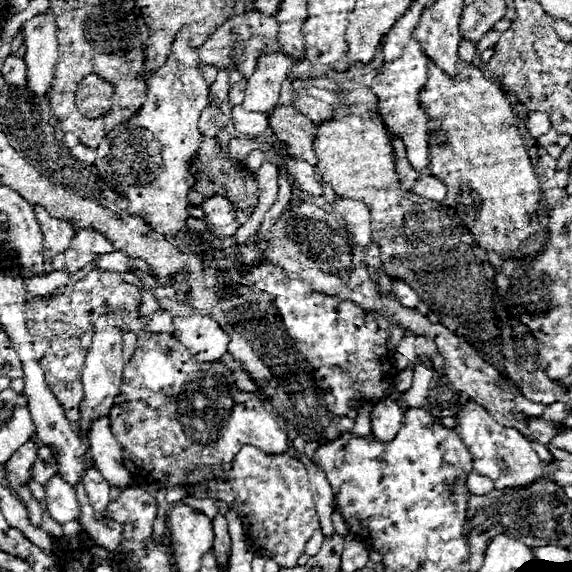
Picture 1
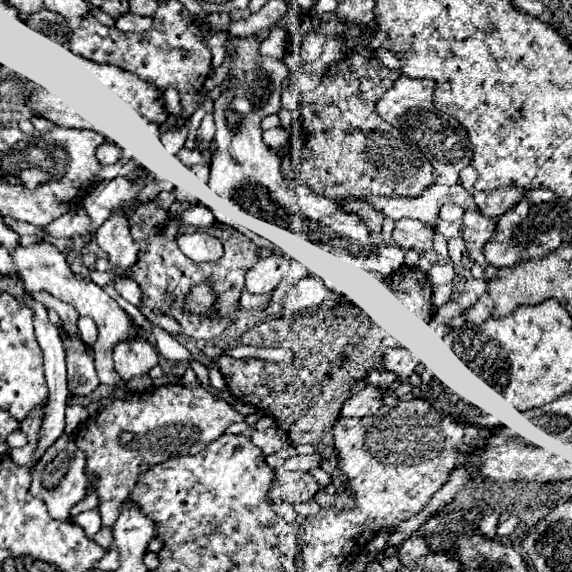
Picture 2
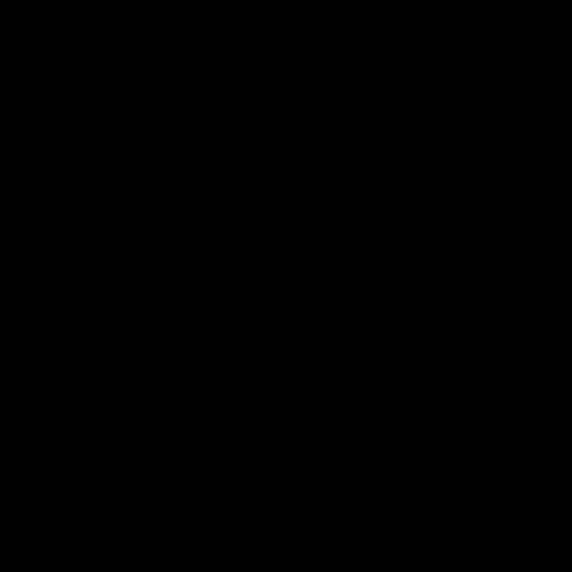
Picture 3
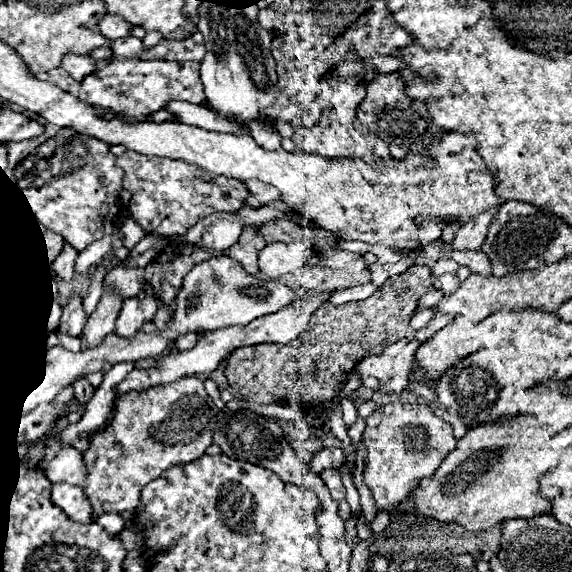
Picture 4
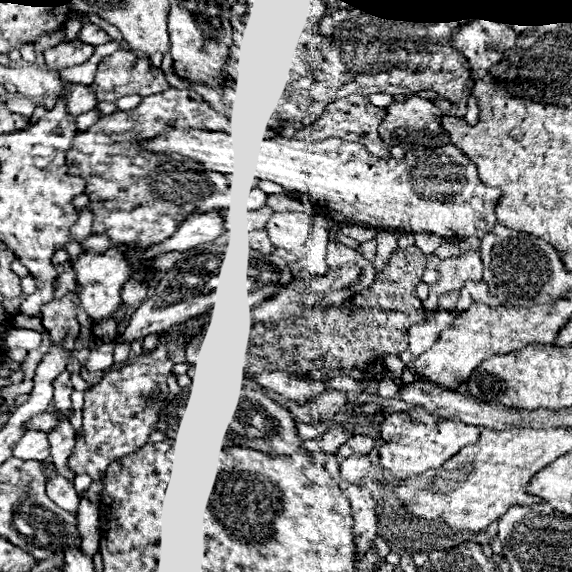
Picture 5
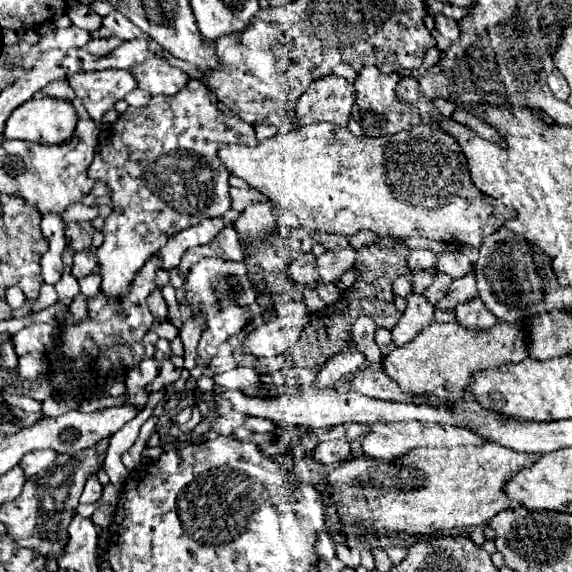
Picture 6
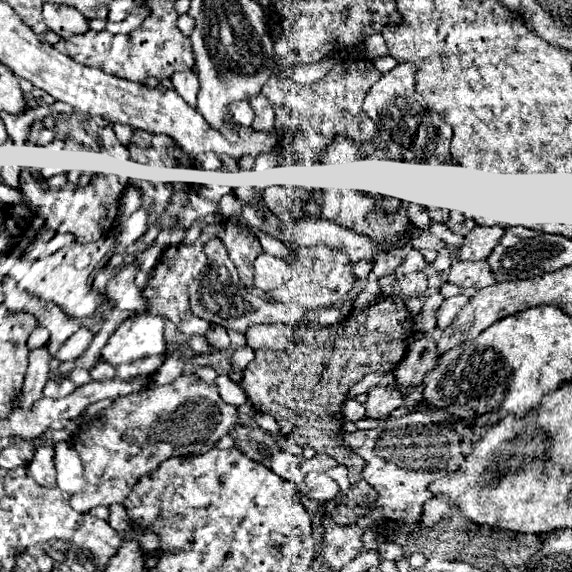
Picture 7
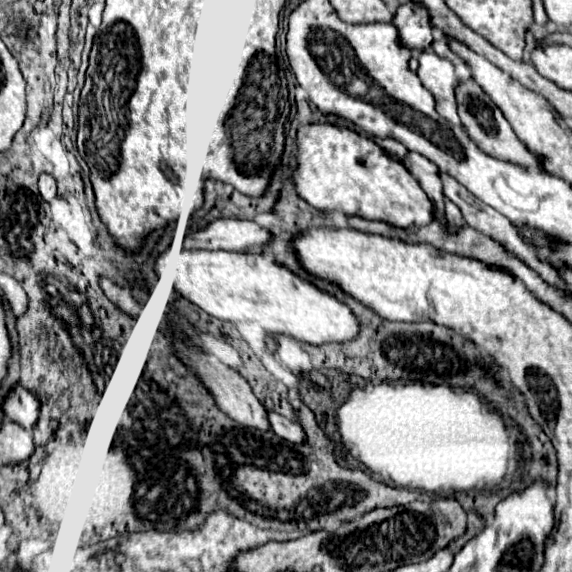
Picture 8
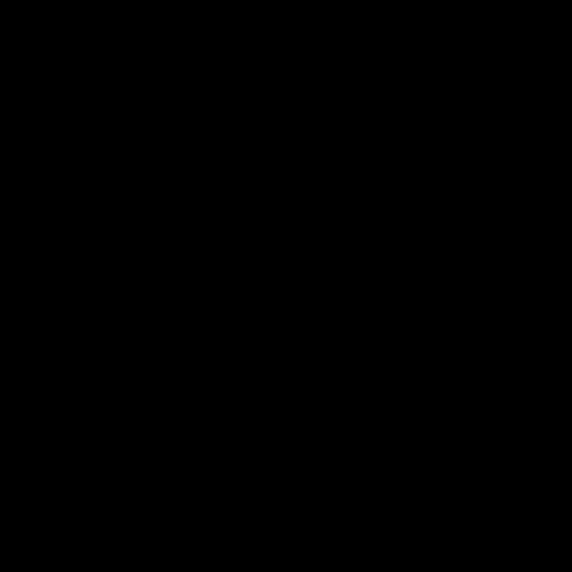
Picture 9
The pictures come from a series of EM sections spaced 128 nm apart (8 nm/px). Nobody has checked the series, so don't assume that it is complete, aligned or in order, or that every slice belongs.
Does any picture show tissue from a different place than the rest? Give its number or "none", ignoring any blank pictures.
8

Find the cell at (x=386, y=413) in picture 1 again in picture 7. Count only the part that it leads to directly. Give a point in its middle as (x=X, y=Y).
(x=186, y=419)

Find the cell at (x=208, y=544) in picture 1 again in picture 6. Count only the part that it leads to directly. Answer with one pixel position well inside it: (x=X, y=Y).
(x=40, y=120)

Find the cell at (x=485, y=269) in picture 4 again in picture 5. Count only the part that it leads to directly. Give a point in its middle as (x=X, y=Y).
(x=481, y=292)

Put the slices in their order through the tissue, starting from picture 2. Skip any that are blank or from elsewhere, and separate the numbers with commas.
2, 7, 4, 5, 6, 1

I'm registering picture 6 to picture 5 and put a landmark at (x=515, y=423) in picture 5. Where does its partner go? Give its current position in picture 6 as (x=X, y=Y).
(x=506, y=424)

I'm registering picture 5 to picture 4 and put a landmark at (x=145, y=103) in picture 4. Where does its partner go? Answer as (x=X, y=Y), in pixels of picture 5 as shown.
(x=113, y=96)

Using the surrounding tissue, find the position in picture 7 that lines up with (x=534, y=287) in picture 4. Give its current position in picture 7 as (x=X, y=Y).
(x=543, y=299)

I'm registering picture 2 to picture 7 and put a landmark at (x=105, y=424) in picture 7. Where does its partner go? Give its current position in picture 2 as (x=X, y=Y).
(x=104, y=424)

